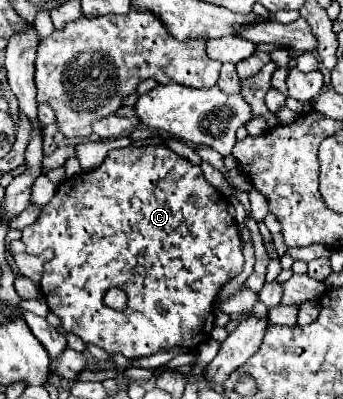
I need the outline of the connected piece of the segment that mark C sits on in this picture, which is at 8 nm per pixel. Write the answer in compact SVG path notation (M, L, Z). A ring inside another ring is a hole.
M127 146L127 148L109 150L107 158L103 160L103 164L99 168L81 172L81 174L77 174L73 178L67 178L59 184L53 200L45 208L41 208L39 218L33 224L23 228L23 238L21 240L27 246L27 254L39 256L47 248L51 248L55 252L55 256L49 262L45 262L43 278L39 282L39 288L41 288L41 294L43 294L49 310L61 320L61 326L67 332L77 334L83 342L101 346L109 354L123 354L129 360L145 358L145 356L157 354L159 350L169 350L171 346L191 350L191 348L197 348L199 344L207 342L209 336L211 336L211 330L215 326L215 312L213 312L215 296L217 296L217 292L221 290L223 284L227 284L231 278L235 278L243 270L243 252L241 252L243 244L241 244L239 228L227 212L227 198L217 194L217 190L205 180L199 166L193 166L191 162L179 158L167 146L141 146L141 148ZM113 286L121 288L127 294L127 308L121 310L121 312L105 306L105 302L103 302L105 292Z

